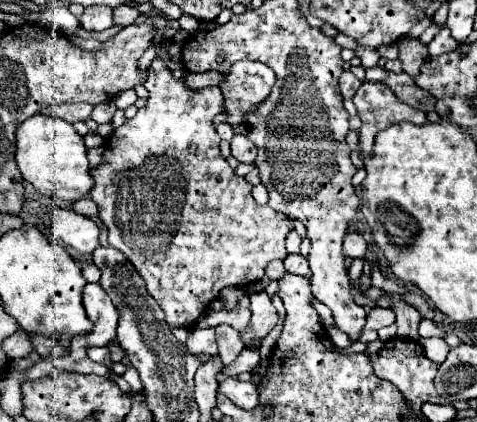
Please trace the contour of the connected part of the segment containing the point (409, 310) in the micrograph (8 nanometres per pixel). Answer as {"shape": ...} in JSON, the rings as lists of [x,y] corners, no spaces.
{"shape":[[[383,292],[383,294],[391,298],[391,310],[397,316],[395,324],[399,328],[399,334],[405,336],[405,338],[419,340],[419,332],[417,332],[417,324],[421,320],[419,312],[411,304],[407,304],[399,294],[389,294],[389,292]]]}

